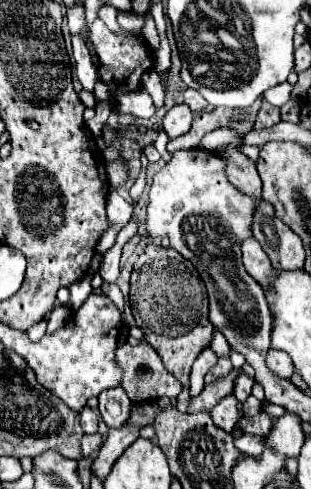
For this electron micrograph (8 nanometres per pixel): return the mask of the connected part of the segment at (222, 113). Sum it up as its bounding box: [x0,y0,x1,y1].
[168,102,260,154]

